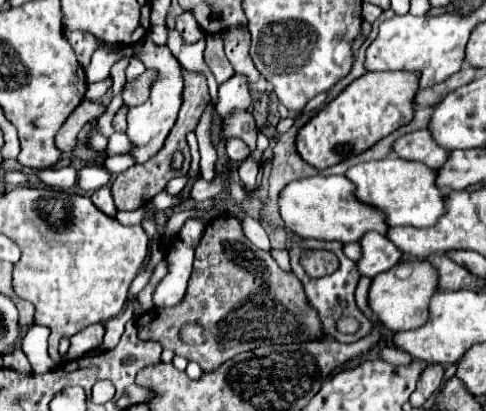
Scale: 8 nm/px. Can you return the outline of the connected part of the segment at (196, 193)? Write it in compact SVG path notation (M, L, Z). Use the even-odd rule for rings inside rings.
M225 175L217 177L217 179L213 179L213 181L197 179L197 181L195 181L195 185L193 185L193 189L191 189L191 197L193 197L193 199L197 199L197 201L203 201L203 199L215 197L215 195L223 189L223 183L225 183L225 179L223 179L223 177L225 177Z

